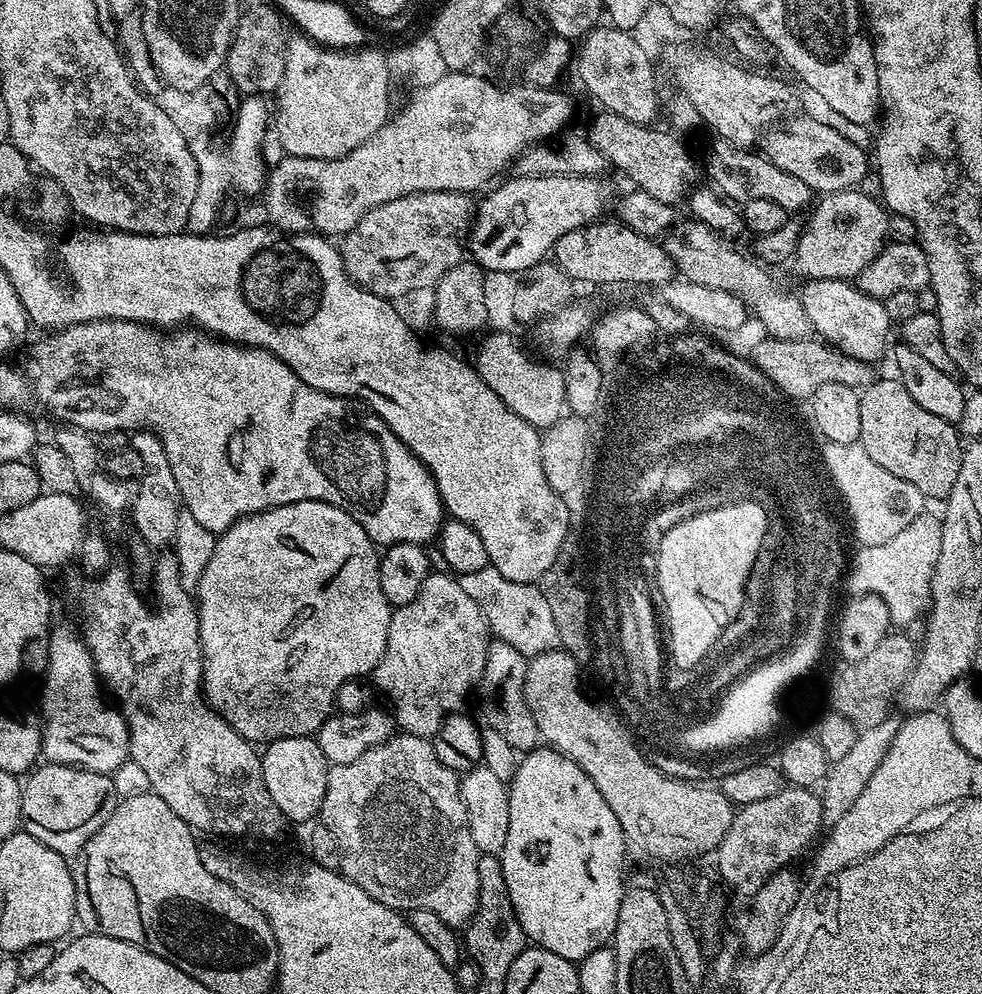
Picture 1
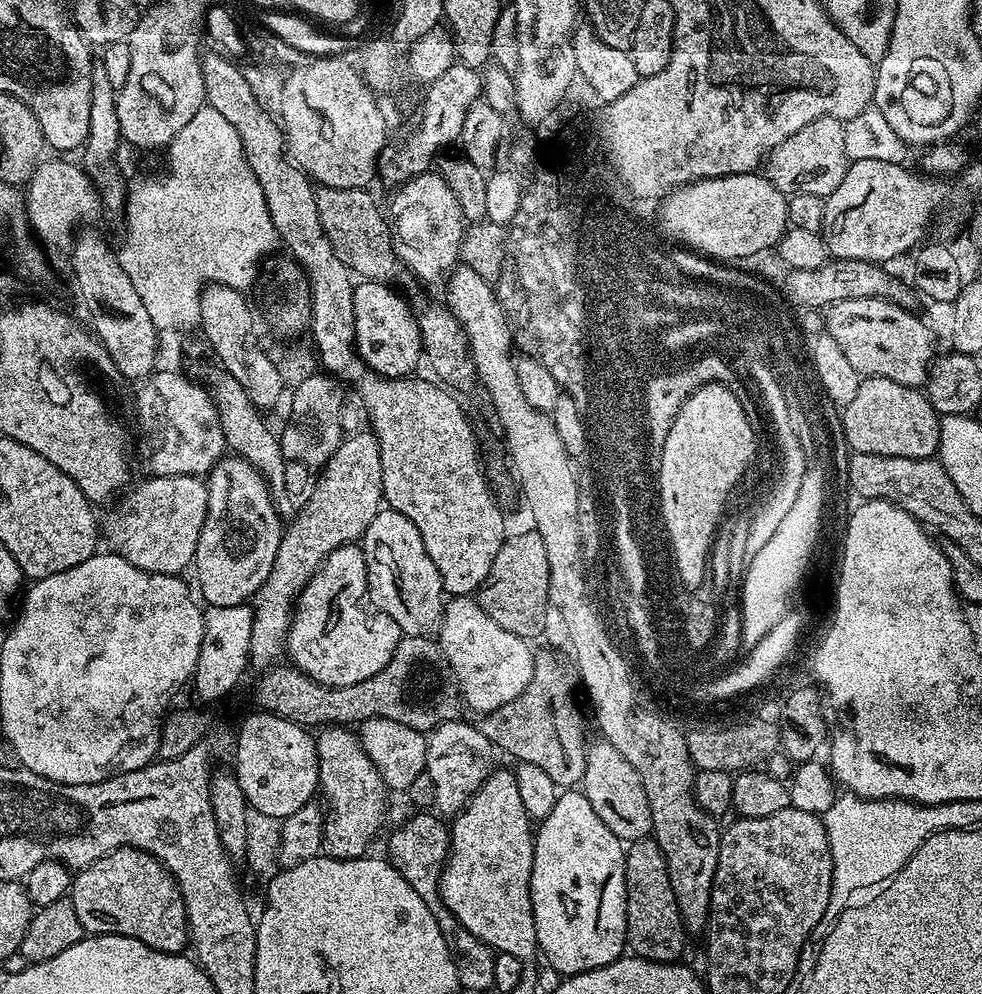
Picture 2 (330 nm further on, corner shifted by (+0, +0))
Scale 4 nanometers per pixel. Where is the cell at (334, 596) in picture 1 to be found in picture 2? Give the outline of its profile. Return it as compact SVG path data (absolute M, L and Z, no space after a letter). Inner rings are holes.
M359 543L343 544L338 550L334 550L327 558L324 559L324 565L319 568L310 578L308 585L300 592L300 599L294 605L292 613L292 625L288 631L288 642L286 645L286 656L299 671L310 677L315 684L320 684L323 688L341 688L342 686L354 686L354 682L366 682L366 678L374 678L374 674L378 674L378 670L382 670L386 666L386 662L390 662L390 658L394 658L394 650L398 646L402 633L398 622L394 622L384 612L381 612L375 604L372 603L370 594L368 593L368 575L366 574L366 558L364 557L363 547Z

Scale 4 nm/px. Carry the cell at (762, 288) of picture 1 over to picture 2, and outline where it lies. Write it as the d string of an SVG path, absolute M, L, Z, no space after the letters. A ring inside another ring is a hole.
M863 296L831 305L826 312L828 317L824 320L828 328L824 328L827 335L838 342L842 354L850 358L850 366L854 366L861 377L890 378L890 382L898 382L907 388L920 388L927 385L928 374L937 352L931 330L916 314L915 311L899 308L888 300Z

